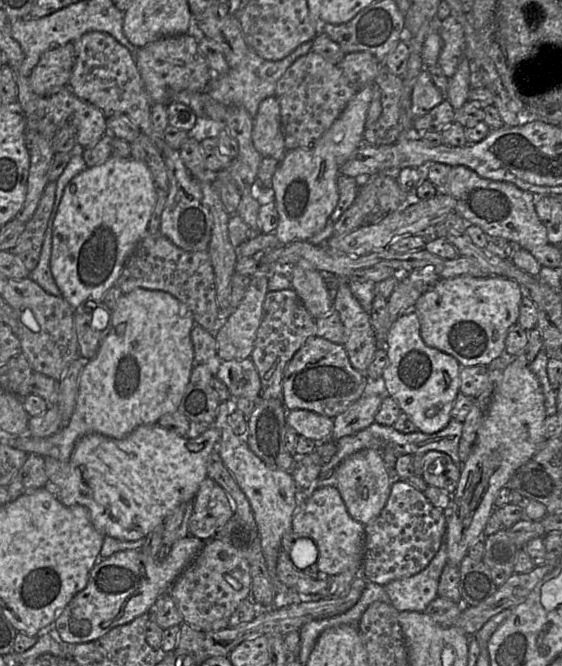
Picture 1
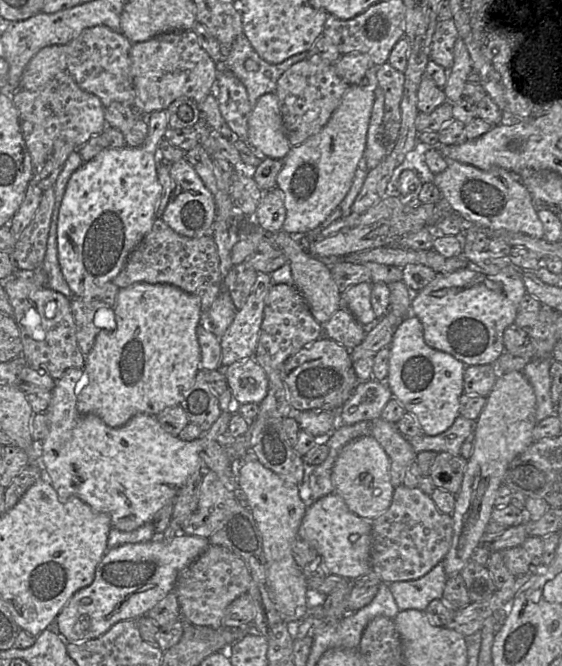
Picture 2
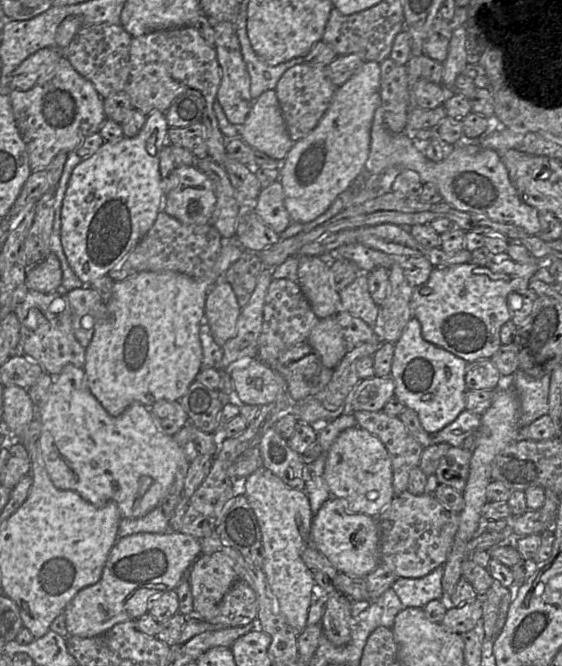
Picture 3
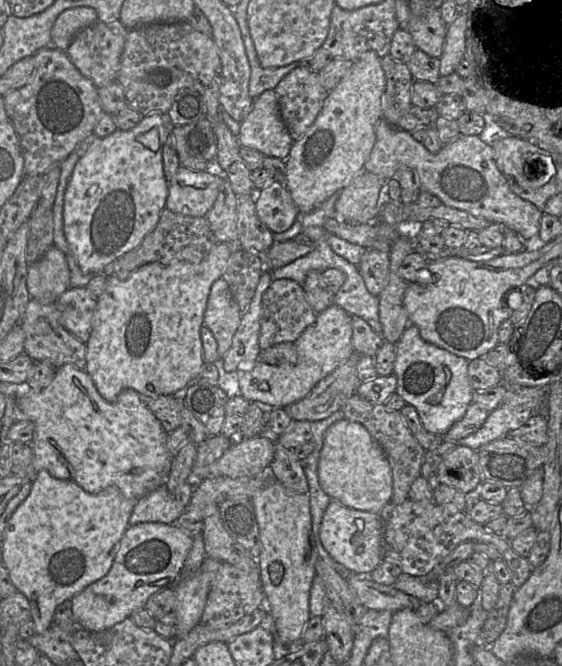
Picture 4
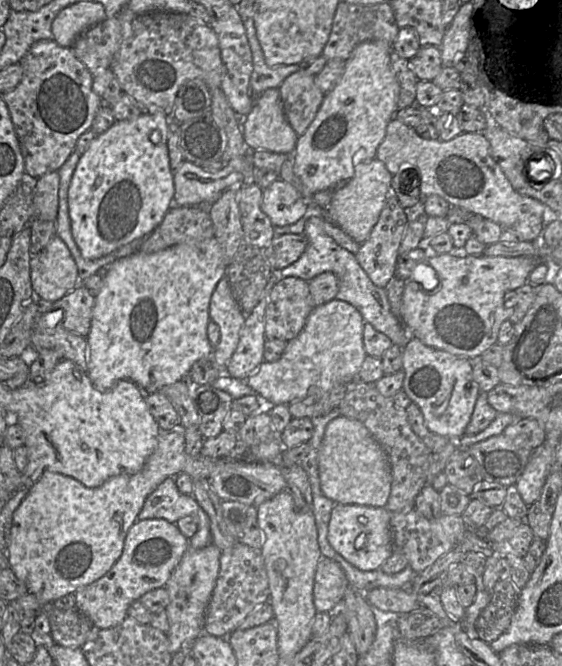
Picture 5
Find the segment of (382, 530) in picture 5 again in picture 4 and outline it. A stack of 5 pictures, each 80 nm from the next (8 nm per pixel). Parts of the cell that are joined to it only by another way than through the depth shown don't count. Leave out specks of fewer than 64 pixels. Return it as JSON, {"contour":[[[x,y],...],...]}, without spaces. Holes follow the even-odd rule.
{"contour":[[[331,500],[323,515],[319,537],[334,561],[356,574],[371,574],[383,561],[383,523],[379,514],[349,508]]]}

